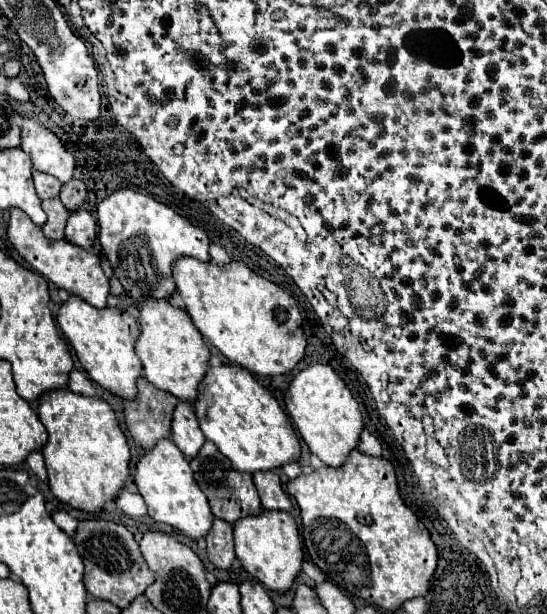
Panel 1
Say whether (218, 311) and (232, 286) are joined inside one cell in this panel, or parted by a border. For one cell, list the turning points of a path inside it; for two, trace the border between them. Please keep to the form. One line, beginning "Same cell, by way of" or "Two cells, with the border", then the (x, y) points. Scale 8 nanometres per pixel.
Same cell, by way of (225, 298)

